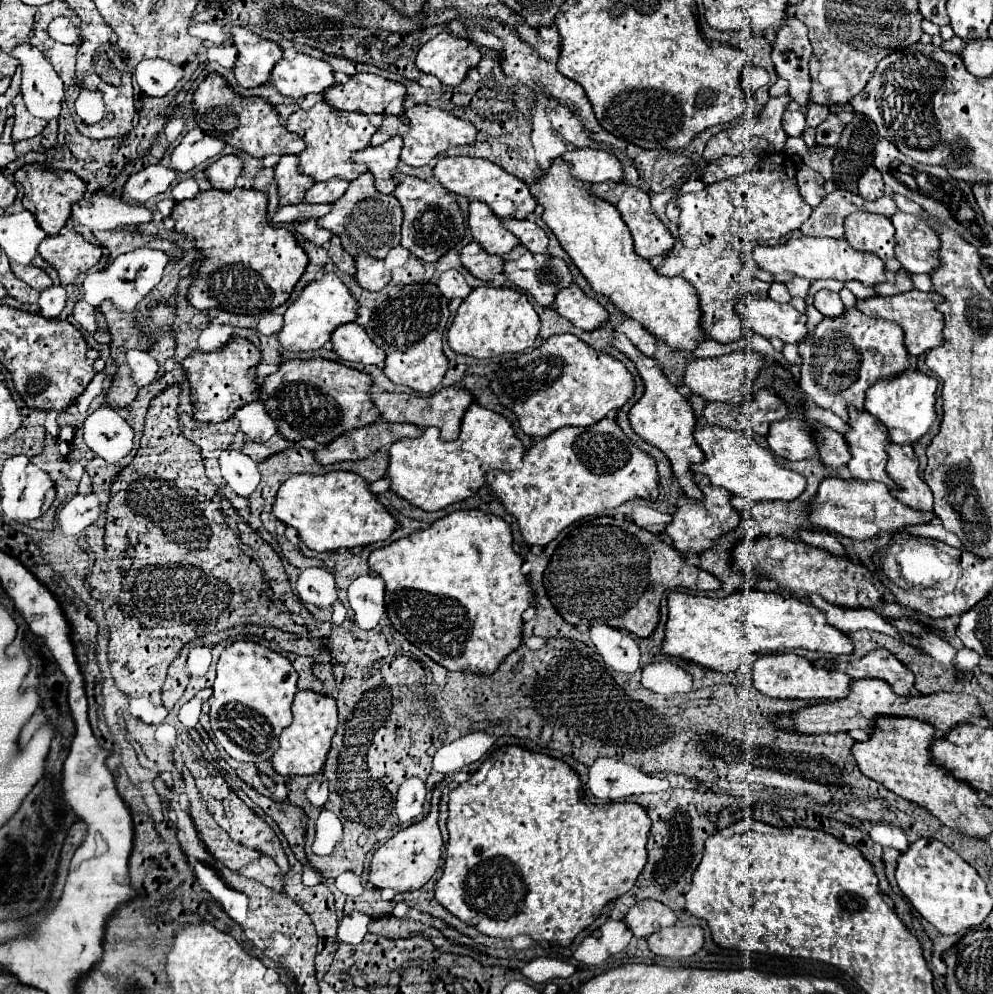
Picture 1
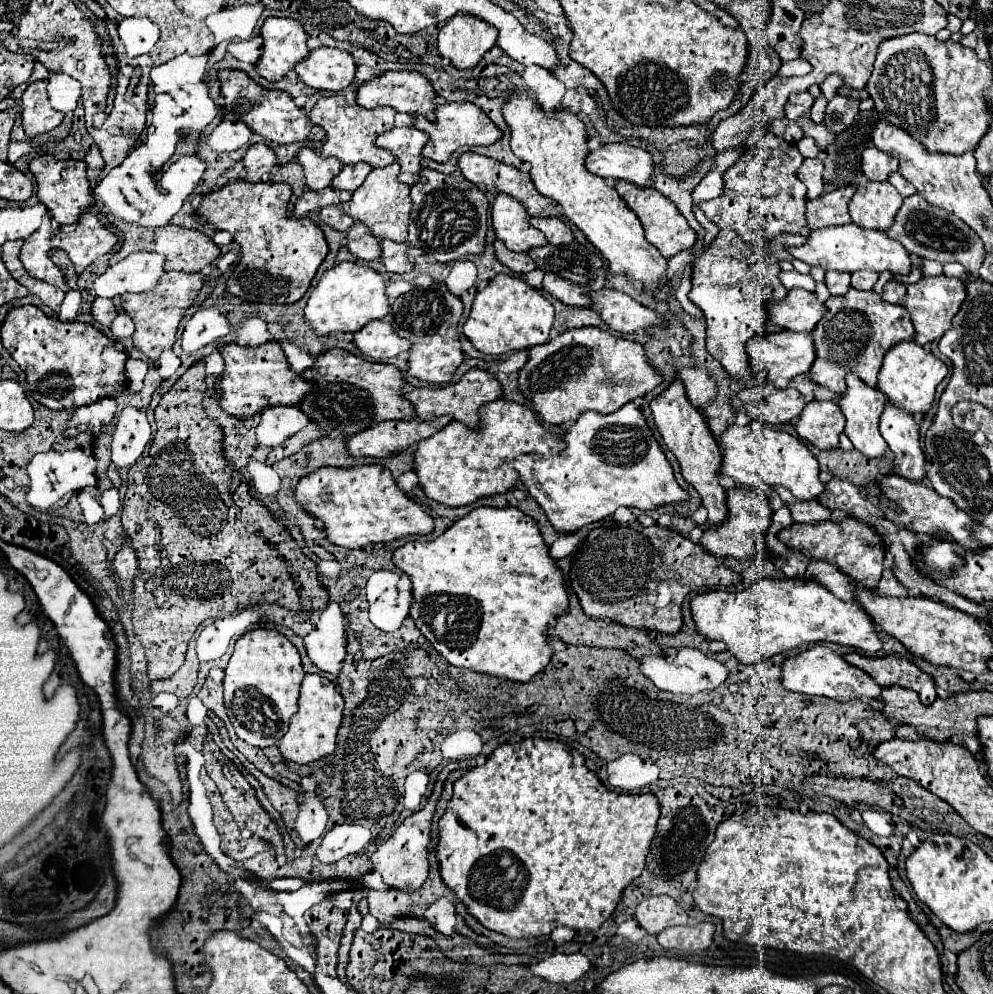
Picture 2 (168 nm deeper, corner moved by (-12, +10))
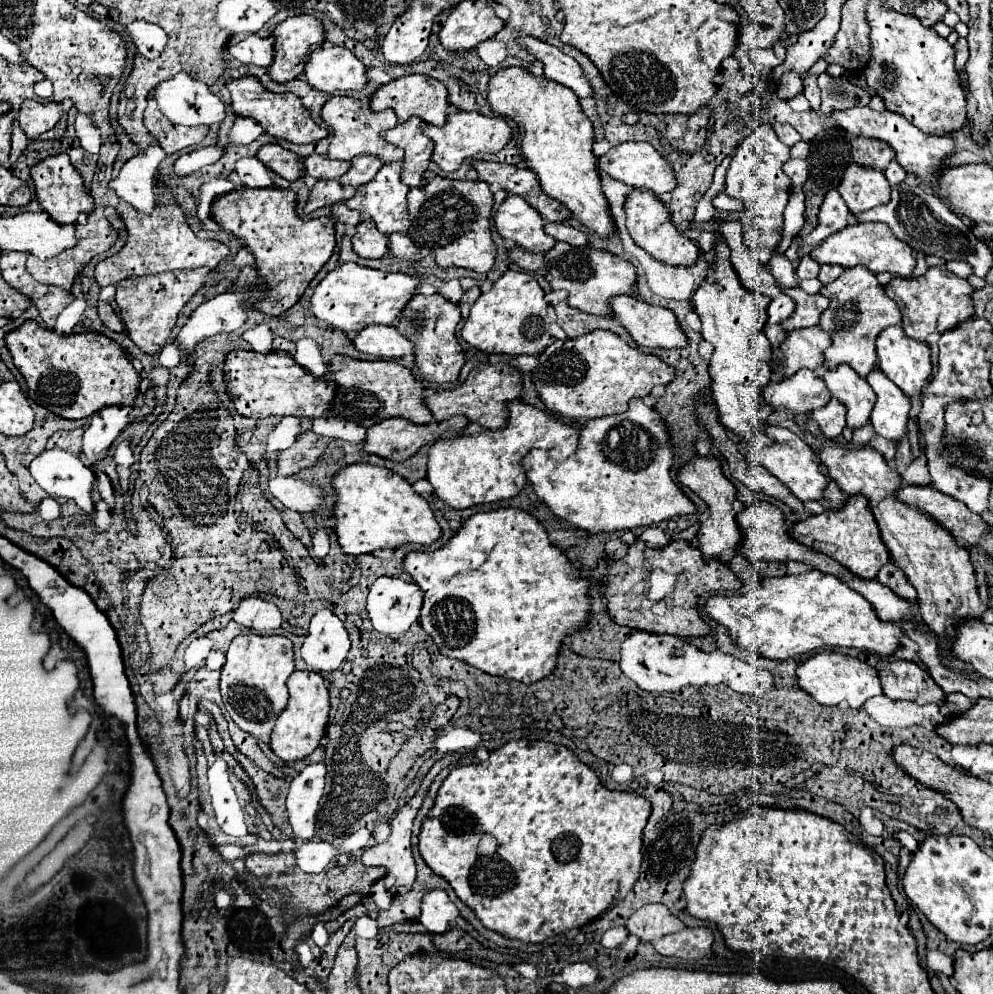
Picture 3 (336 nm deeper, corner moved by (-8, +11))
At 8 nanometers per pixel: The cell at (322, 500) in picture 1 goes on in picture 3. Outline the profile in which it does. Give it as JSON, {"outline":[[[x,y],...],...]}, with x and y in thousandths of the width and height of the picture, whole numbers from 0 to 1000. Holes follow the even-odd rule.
{"outline":[[[355,467],[343,473],[335,483],[341,505],[337,509],[337,535],[347,557],[374,557],[386,551],[404,551],[408,547],[436,547],[444,541],[444,531],[436,519],[434,507],[424,501],[416,489],[388,469]]]}

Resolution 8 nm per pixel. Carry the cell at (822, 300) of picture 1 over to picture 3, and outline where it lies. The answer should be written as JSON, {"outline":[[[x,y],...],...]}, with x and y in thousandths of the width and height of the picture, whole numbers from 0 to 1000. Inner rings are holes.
{"outline":[[[829,266],[823,280],[825,280],[827,286],[835,286],[835,284],[843,282],[847,276],[849,276],[849,270],[847,268],[843,268],[843,266]]]}

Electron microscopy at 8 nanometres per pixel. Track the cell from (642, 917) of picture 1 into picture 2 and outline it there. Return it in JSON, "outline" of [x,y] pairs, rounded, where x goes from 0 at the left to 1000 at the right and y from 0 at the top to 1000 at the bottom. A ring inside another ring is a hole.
{"outline":[[[662,900],[646,906],[639,914],[641,929],[656,941],[662,941],[676,931],[692,931],[692,919],[674,900]]]}

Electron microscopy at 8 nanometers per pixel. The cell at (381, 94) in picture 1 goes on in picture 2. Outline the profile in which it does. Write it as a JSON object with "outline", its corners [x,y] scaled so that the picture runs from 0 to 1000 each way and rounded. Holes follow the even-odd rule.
{"outline":[[[388,71],[388,73],[380,75],[378,79],[368,81],[360,90],[360,106],[368,108],[368,110],[392,106],[398,112],[406,112],[406,114],[414,114],[414,116],[428,116],[432,122],[436,122],[436,108],[438,108],[436,98],[438,98],[438,92],[436,92],[434,84],[422,71]]]}

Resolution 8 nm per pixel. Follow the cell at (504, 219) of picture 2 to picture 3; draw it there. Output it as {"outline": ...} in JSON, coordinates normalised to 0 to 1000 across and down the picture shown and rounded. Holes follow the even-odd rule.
{"outline":[[[513,195],[498,217],[498,227],[509,241],[519,241],[533,254],[549,256],[559,247],[559,239],[549,235],[549,221],[525,197]]]}

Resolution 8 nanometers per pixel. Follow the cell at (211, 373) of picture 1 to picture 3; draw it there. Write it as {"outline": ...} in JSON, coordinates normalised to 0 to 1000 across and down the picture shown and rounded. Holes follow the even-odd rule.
{"outline":[[[239,352],[229,358],[227,364],[229,392],[243,419],[269,421],[269,419],[303,419],[303,421],[331,421],[337,384],[315,378],[305,372],[289,354],[249,354]]]}

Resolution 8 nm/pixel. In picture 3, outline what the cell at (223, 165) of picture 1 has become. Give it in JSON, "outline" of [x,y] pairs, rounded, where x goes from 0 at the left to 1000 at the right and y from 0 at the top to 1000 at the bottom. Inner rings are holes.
{"outline":[[[269,145],[259,153],[259,159],[275,173],[279,173],[283,179],[295,183],[305,177],[305,161],[293,151],[287,151],[281,145]]]}

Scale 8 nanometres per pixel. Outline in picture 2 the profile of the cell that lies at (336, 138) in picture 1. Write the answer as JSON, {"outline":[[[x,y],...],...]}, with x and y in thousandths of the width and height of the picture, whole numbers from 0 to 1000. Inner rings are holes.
{"outline":[[[333,96],[333,98],[321,100],[317,104],[317,108],[309,114],[309,118],[315,126],[325,128],[327,134],[329,134],[329,140],[327,140],[325,148],[321,150],[323,158],[339,158],[345,166],[366,162],[366,164],[372,164],[374,168],[388,168],[388,166],[394,166],[398,162],[396,154],[392,154],[388,150],[382,150],[378,146],[380,136],[396,130],[398,112],[394,108],[366,110],[362,106],[351,106],[345,96]]]}

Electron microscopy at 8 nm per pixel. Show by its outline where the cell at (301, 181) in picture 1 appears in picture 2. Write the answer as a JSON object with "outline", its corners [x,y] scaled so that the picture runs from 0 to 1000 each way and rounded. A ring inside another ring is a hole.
{"outline":[[[305,148],[299,156],[301,166],[305,168],[307,174],[307,186],[313,192],[321,192],[331,188],[333,180],[339,176],[339,172],[343,170],[343,164],[335,158],[321,158],[315,150]]]}

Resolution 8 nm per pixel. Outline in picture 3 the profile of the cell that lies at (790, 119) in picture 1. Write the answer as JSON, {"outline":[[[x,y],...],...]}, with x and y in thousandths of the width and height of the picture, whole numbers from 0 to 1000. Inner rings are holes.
{"outline":[[[799,70],[791,72],[791,74],[782,80],[782,97],[784,97],[787,101],[799,99],[799,97],[803,97],[807,91],[809,91],[807,76],[805,76],[805,74],[801,74]]]}

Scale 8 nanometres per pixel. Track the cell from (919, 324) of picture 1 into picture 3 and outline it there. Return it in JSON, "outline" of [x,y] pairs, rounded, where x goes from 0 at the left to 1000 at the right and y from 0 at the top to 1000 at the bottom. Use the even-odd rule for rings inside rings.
{"outline":[[[936,270],[925,280],[899,280],[891,294],[899,300],[909,316],[909,332],[913,338],[921,342],[934,342],[938,336],[950,336],[954,332],[964,330],[968,324],[974,324],[982,318],[982,306],[978,296],[982,294],[980,288],[972,282],[956,274],[954,270]]]}

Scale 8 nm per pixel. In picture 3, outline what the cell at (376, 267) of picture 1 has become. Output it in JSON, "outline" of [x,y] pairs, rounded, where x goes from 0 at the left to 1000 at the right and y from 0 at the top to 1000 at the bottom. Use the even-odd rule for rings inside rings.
{"outline":[[[394,235],[392,241],[394,241],[394,252],[392,254],[398,260],[402,260],[402,262],[422,262],[424,260],[422,258],[422,249],[418,247],[418,243],[412,237],[408,237],[408,235]]]}

